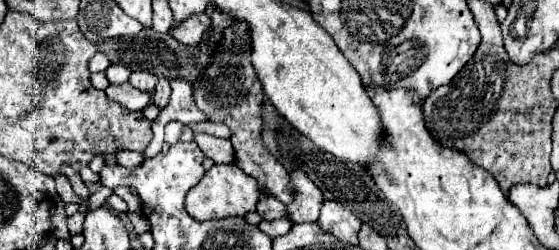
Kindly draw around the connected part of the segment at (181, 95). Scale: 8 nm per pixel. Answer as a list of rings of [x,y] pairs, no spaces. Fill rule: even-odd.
[[[182,78],[172,80],[172,96],[170,96],[168,110],[162,110],[160,116],[152,122],[154,138],[152,138],[150,146],[144,150],[144,156],[154,156],[162,150],[164,126],[168,124],[168,120],[178,120],[182,124],[196,124],[196,122],[210,120],[202,110],[196,108],[196,102],[192,98],[192,86],[188,82],[184,82]]]

